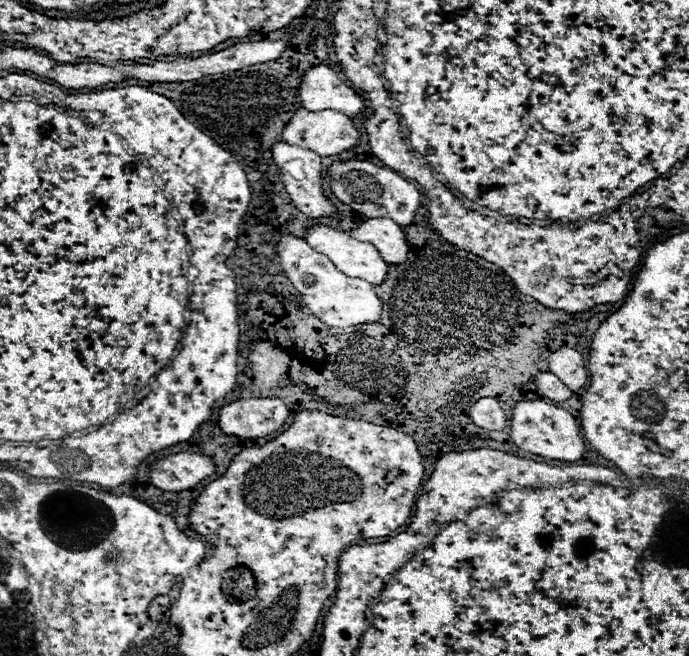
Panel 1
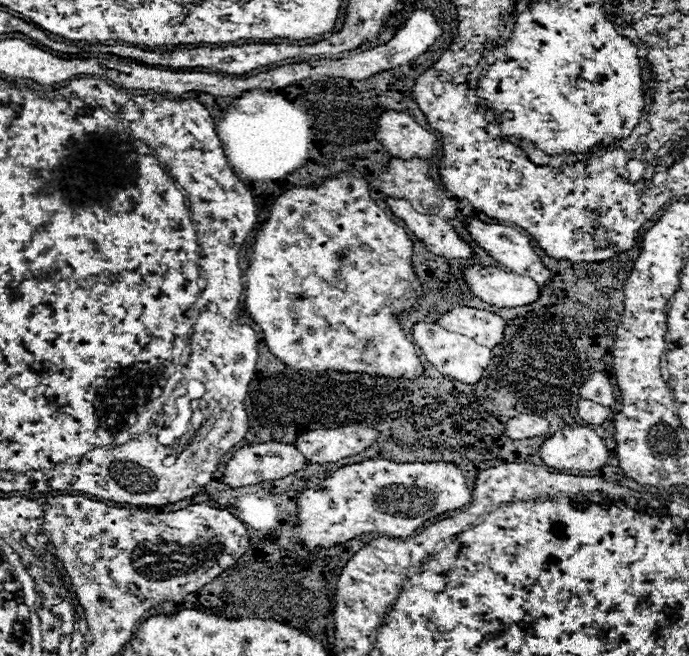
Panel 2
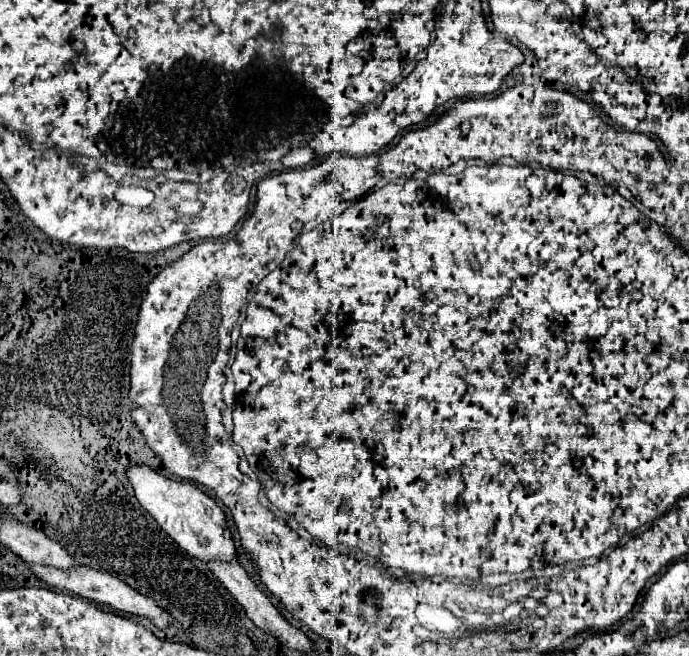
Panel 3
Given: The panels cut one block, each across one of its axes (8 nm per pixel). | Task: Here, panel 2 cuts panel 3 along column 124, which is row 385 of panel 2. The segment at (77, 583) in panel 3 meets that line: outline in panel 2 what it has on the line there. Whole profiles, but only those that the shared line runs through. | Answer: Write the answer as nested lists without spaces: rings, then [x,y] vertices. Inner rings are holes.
[[[604,372],[592,374],[584,382],[584,386],[580,390],[580,398],[586,398],[586,400],[592,400],[596,404],[612,408],[616,404],[616,394],[614,394],[614,386],[610,384],[608,374],[604,374]]]

